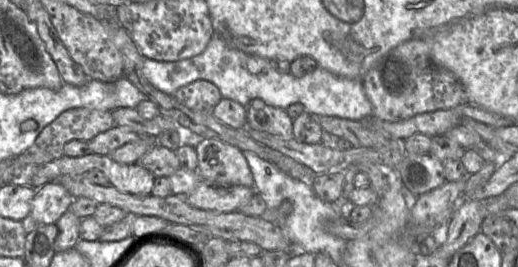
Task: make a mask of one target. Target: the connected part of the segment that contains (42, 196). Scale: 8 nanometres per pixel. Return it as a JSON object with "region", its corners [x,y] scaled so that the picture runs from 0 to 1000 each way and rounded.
{"region":[[[91,685],[69,708],[58,805],[75,843],[108,839],[143,745],[118,689]]]}

